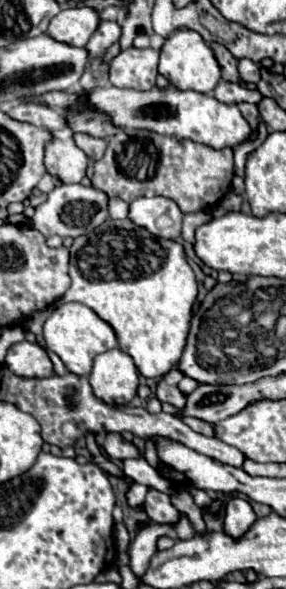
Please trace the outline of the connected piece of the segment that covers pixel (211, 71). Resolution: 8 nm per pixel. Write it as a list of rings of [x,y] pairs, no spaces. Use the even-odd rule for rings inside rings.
[[[174,31],[160,51],[158,71],[168,79],[170,85],[178,89],[192,89],[198,93],[210,93],[220,81],[220,65],[212,53],[212,49],[204,43],[204,39],[196,31]]]

